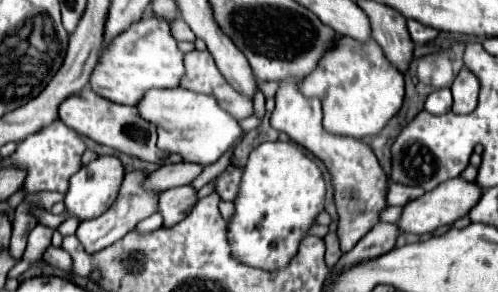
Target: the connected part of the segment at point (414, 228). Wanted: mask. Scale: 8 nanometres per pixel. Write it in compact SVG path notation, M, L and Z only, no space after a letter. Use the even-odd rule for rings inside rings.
M455 177L451 181L441 183L433 191L427 191L423 197L419 197L415 201L409 201L409 205L403 207L403 213L401 213L401 217L399 217L399 221L395 225L403 233L425 235L425 233L435 231L441 225L451 225L455 219L467 215L469 209L479 201L479 197L481 197L481 187L477 187L475 183L467 183L461 177Z

